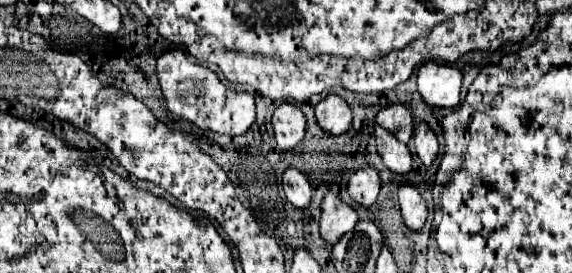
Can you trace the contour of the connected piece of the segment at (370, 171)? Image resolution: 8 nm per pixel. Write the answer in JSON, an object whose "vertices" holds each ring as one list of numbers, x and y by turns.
{"vertices":[[364,165,358,171,354,171,354,175,348,181,348,193,356,203,360,203,364,207,374,205,376,197,380,193,378,169,374,169,372,165]]}

